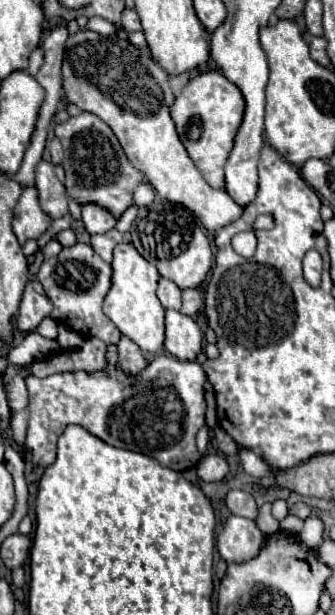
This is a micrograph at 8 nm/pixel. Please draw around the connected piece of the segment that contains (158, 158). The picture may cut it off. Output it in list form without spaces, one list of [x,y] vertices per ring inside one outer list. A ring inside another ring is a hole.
[[[79,30],[71,34],[65,44],[63,90],[69,102],[99,116],[113,130],[129,162],[143,172],[161,198],[189,208],[209,232],[241,216],[243,208],[235,204],[225,190],[215,190],[205,182],[181,144],[169,116],[169,106],[175,100],[169,74],[147,50],[135,48],[127,38],[117,34],[101,36],[93,30]]]

